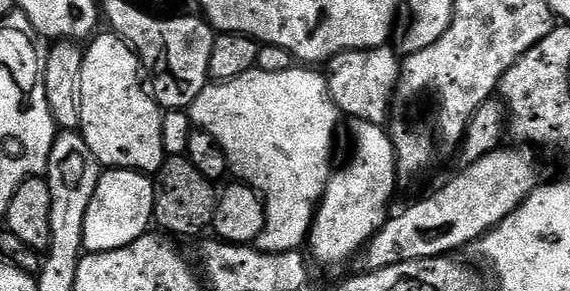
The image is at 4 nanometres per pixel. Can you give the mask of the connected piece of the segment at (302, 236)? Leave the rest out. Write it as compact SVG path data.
M293 65L288 71L281 72L267 72L262 69L254 69L234 79L210 82L209 86L203 89L203 93L199 93L199 97L195 97L193 104L187 108L187 114L190 120L200 130L211 133L211 137L215 137L215 141L219 141L219 145L223 145L223 153L229 162L230 172L240 182L248 183L250 187L255 188L256 191L260 191L261 197L265 201L265 228L261 236L257 239L256 246L262 251L270 253L296 251L302 246L300 243L304 244L308 240L309 233L313 229L313 219L316 218L320 201L325 196L325 186L329 183L329 176L331 174L329 162L333 159L333 138L337 135L339 112L334 103L333 96L330 94L326 76L324 74L320 75L317 71L320 70L306 69L301 65Z

